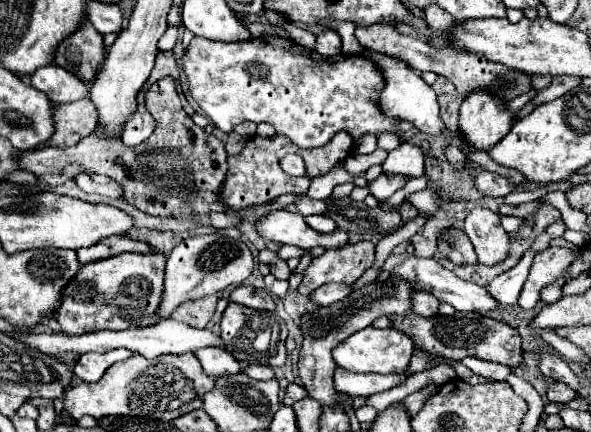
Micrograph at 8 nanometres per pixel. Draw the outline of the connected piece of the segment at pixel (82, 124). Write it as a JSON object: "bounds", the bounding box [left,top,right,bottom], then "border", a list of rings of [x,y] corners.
{"bounds":[43,98,95,148],"border":[[[89,98],[83,102],[55,106],[53,114],[55,132],[43,148],[75,146],[75,142],[81,142],[85,136],[89,136],[95,126],[95,108],[91,106]]]}

